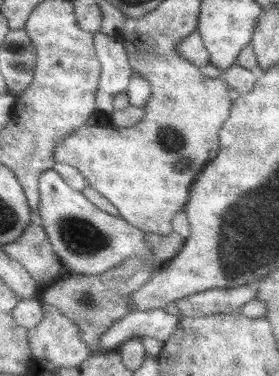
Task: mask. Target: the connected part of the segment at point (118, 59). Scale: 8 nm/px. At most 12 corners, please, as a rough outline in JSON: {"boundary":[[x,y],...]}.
{"boundary":[[93,37],[101,68],[97,111],[109,117],[127,92],[132,65],[124,45]]}

